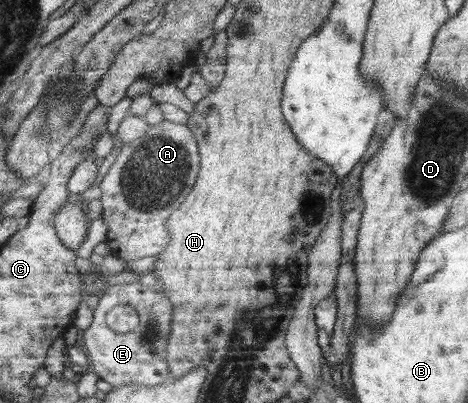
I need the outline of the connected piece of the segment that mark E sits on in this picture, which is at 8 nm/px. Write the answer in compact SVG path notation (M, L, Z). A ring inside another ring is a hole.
M140 284L111 285L100 298L100 304L94 311L94 321L85 330L85 347L92 359L90 370L115 386L139 383L146 387L157 387L171 379L170 351L167 349L173 331L173 303L165 295L157 293L155 286ZM119 305L133 306L140 313L140 326L127 333L115 331L108 322L108 313Z

